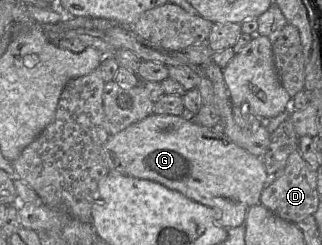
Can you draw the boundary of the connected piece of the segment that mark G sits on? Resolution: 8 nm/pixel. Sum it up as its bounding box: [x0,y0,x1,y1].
[102,113,265,226]

